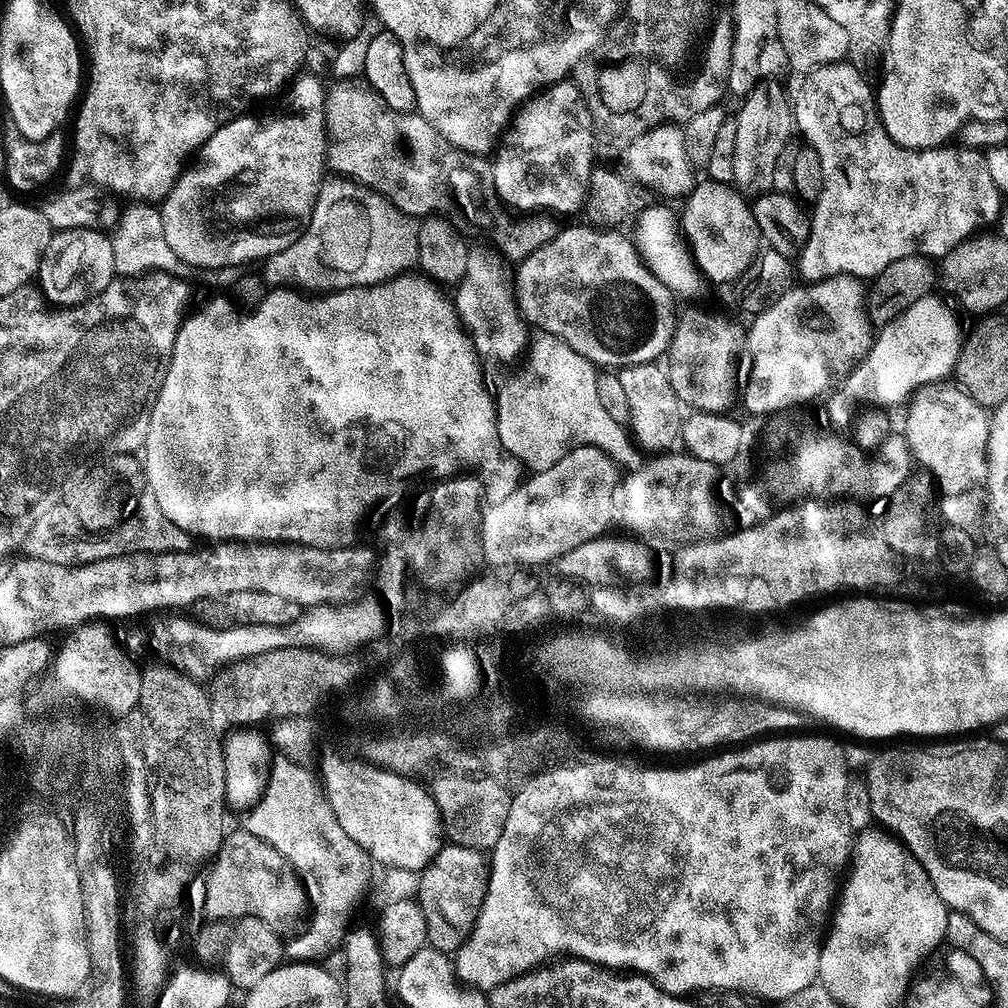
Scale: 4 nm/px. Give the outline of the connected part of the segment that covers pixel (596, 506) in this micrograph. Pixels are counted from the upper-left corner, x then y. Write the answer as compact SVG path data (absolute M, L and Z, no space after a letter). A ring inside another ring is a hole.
M574 447L554 466L525 477L510 493L489 499L481 505L478 547L481 557L500 562L508 560L513 564L550 564L576 546L607 535L616 526L619 512L615 501L615 489L620 479L617 469L617 463L601 448ZM488 536L496 536L496 544L492 544Z

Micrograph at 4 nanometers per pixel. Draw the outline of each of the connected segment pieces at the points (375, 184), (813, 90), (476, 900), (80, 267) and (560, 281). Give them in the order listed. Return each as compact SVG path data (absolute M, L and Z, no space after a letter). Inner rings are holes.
M337 79L333 88L324 93L324 135L326 137L326 164L333 173L354 180L365 188L385 196L395 208L400 208L407 216L423 218L433 213L440 214L443 208L460 208L465 218L471 218L478 202L478 172L464 165L465 153L455 148L426 118L413 110L399 112L386 102L367 83L359 79Z
M837 62L834 64L824 64L821 68L815 68L813 72L807 73L804 80L796 88L796 97L791 97L790 107L792 109L792 119L797 133L804 135L803 143L812 148L818 154L818 162L822 168L822 180L820 182L820 192L816 195L814 203L810 208L810 223L808 226L808 237L803 248L798 253L800 260L801 281L813 282L825 280L829 276L854 276L857 278L875 278L890 262L898 262L898 258L907 256L922 256L925 258L942 258L952 248L957 248L959 244L969 239L972 232L980 224L980 215L984 212L984 196L988 191L993 191L992 182L988 178L988 172L982 163L981 155L974 150L965 150L963 147L952 148L953 146L941 146L938 148L903 148L895 144L886 134L882 126L879 115L876 111L876 101L874 99L873 85L868 85L864 81L864 76L859 67L851 62Z
M448 842L419 873L420 885L414 899L426 918L426 934L431 947L452 954L467 940L488 889L489 871L490 860L485 853Z
M66 228L57 231L40 258L38 288L52 306L75 306L84 303L114 278L113 241L96 228Z
M561 227L560 233L550 242L546 242L546 246L527 253L521 259L525 260L520 265L515 265L514 283L516 285L516 305L520 308L520 315L524 317L525 321L533 329L545 332L562 342L566 342L566 346L570 346L570 350L582 354L582 358L586 358L600 370L604 370L604 368L612 368L611 370L633 368L639 364L650 364L659 361L667 353L668 347L672 344L672 335L676 332L678 312L672 309L672 303L674 303L672 291L662 282L658 282L658 278L644 267L639 253L629 237L627 240L620 232L608 232L612 230L589 230L587 227L584 228Z

